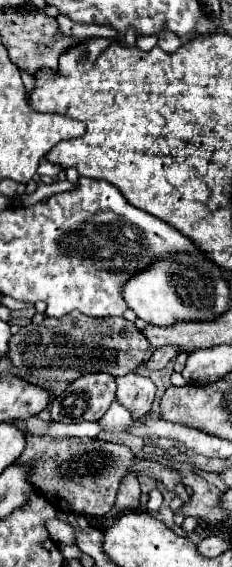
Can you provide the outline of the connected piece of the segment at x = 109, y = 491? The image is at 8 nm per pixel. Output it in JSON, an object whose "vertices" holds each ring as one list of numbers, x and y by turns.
{"vertices":[[28,435,26,449,22,457,16,463,36,463,32,471,32,483,40,495,50,501,56,509,74,511,80,515,94,515,102,517,106,515,116,501,116,493,120,487,122,477,126,475,126,469,134,469,136,473,152,475,154,479,162,481,166,489,174,491,178,497,182,497,184,505,190,501,190,495,186,493,186,487,180,481,180,475,176,471,166,469,160,463,154,461,138,461,128,447,94,441,94,439,54,439,54,437,36,437]]}

